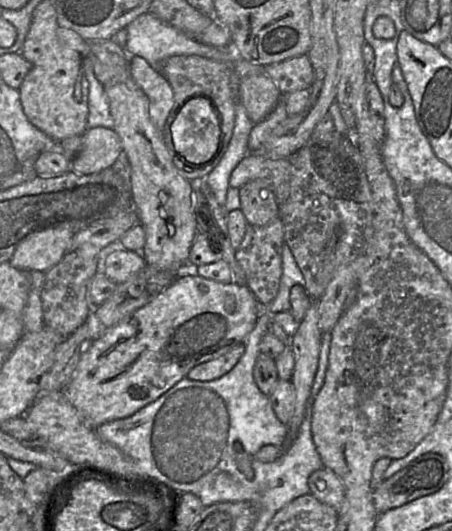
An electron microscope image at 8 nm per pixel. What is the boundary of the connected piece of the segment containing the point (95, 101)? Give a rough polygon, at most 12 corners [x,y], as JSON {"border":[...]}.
{"border":[[90,57],[85,76],[88,91],[88,128],[114,128],[103,85]]}

